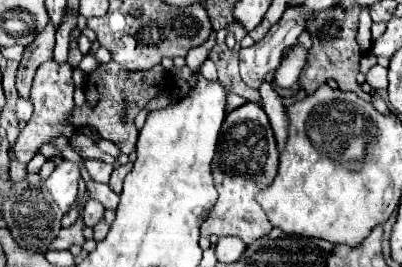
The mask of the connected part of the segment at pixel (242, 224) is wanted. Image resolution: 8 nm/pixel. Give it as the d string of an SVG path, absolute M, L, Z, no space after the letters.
M245 103L243 107L231 111L223 121L221 137L211 163L213 183L219 191L219 199L201 225L201 235L237 235L245 243L265 237L265 233L269 233L273 225L269 225L265 211L261 209L261 205L257 205L255 195L261 193L261 189L267 189L269 183L273 183L277 165L279 153L265 111L257 103Z

